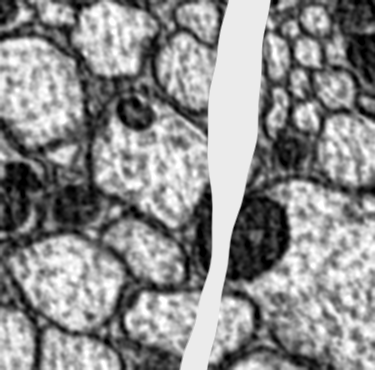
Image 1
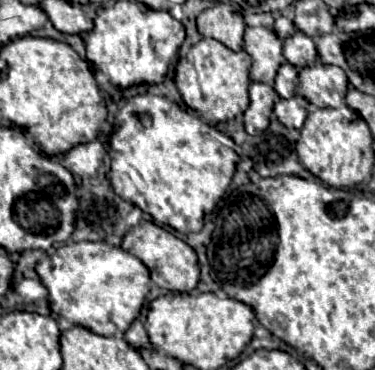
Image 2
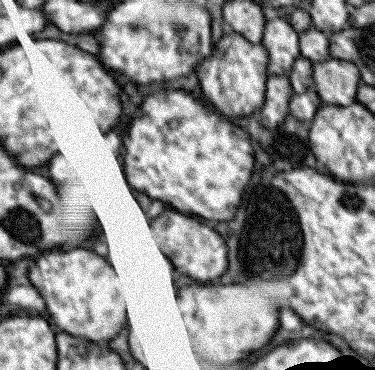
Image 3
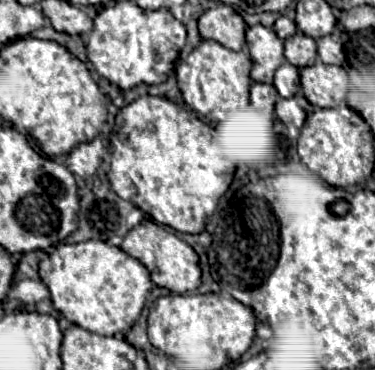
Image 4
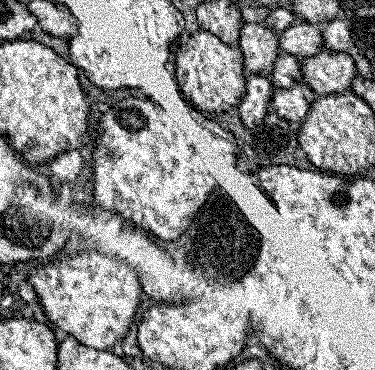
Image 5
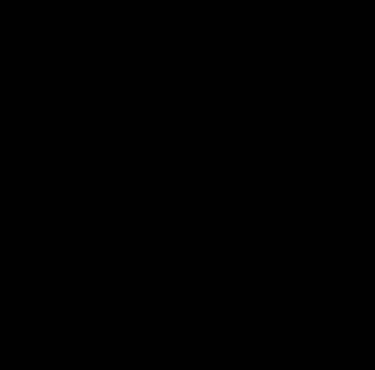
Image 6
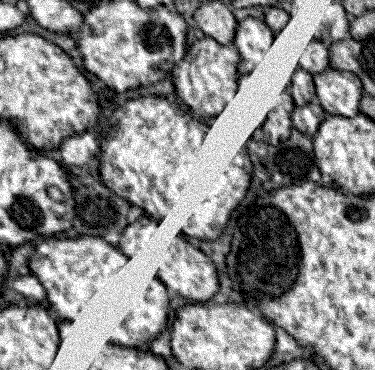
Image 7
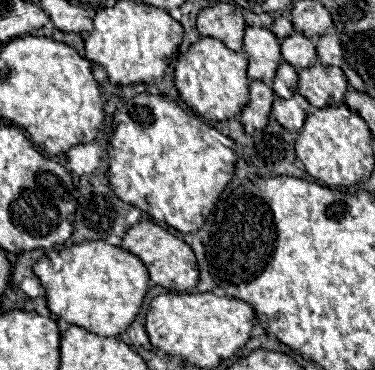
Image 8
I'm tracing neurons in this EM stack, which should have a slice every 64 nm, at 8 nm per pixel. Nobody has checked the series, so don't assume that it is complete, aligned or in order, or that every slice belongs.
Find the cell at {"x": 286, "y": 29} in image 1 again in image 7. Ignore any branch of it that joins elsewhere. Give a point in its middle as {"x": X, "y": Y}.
{"x": 276, "y": 18}

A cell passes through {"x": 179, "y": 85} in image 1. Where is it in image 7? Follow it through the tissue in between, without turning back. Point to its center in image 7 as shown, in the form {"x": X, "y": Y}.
{"x": 206, "y": 78}

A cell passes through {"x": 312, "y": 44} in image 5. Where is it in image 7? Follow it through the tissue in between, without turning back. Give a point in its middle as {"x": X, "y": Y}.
{"x": 313, "y": 56}

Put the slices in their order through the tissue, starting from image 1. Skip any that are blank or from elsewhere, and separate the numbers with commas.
1, 5, 8, 2, 4, 3, 7

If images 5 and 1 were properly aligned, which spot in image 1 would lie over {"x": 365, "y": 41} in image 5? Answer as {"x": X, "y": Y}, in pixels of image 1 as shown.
{"x": 364, "y": 58}

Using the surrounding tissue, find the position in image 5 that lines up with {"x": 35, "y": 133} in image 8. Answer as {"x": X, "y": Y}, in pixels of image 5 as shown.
{"x": 17, "y": 141}

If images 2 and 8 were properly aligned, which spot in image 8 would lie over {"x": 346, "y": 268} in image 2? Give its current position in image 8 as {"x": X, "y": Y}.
{"x": 346, "y": 268}

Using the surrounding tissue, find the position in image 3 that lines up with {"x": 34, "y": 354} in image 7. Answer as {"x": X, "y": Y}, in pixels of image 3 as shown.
{"x": 36, "y": 364}

